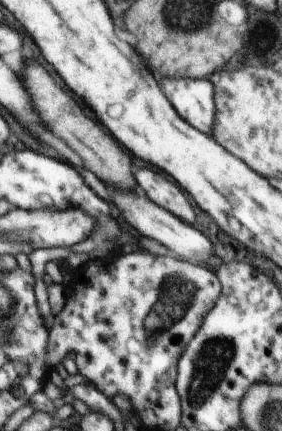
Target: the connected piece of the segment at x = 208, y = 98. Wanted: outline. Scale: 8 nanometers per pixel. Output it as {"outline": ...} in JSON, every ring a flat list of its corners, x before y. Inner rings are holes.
{"outline":[[162,77,158,82,176,113,198,131,212,136,213,125,216,125,216,105,215,89,209,81]]}

